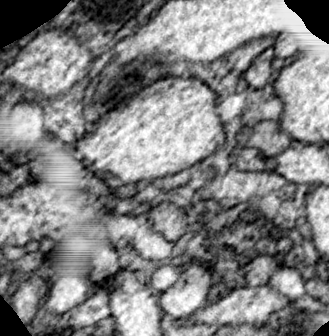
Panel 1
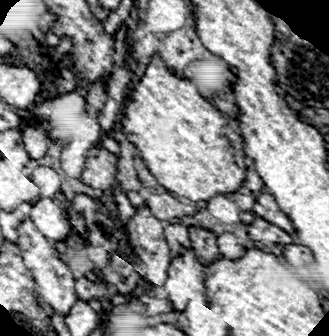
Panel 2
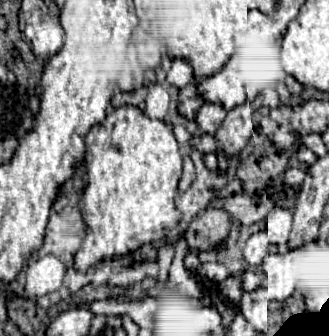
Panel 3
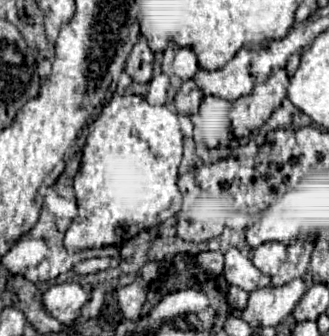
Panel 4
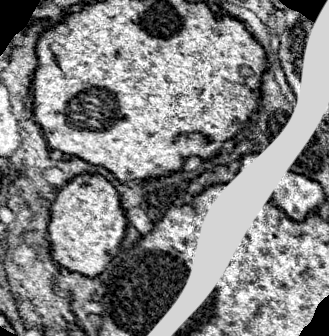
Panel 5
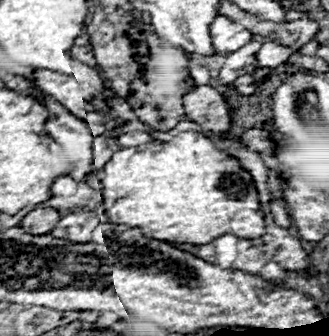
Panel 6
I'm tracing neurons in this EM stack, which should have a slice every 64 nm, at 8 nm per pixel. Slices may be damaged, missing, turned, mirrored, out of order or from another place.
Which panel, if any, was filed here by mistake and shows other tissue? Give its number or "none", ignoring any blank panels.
5

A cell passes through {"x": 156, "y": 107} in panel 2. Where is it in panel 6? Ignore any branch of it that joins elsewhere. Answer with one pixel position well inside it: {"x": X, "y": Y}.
{"x": 186, "y": 190}

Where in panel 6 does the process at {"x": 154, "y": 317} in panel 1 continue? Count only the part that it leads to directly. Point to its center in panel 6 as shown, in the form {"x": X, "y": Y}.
{"x": 258, "y": 3}

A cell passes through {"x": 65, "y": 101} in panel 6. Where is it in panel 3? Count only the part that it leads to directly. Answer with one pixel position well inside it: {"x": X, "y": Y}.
{"x": 243, "y": 123}

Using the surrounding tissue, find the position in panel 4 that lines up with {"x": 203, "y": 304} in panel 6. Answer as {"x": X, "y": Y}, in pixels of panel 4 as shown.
{"x": 12, "y": 177}

